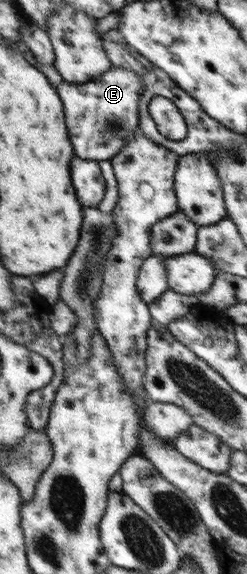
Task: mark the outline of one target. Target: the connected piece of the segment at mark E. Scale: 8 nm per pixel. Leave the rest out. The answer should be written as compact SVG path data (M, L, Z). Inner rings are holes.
M113 65L111 70L91 82L72 84L64 80L57 88L66 104L73 149L81 159L111 161L126 141L140 132L138 103L144 87L134 71Z

